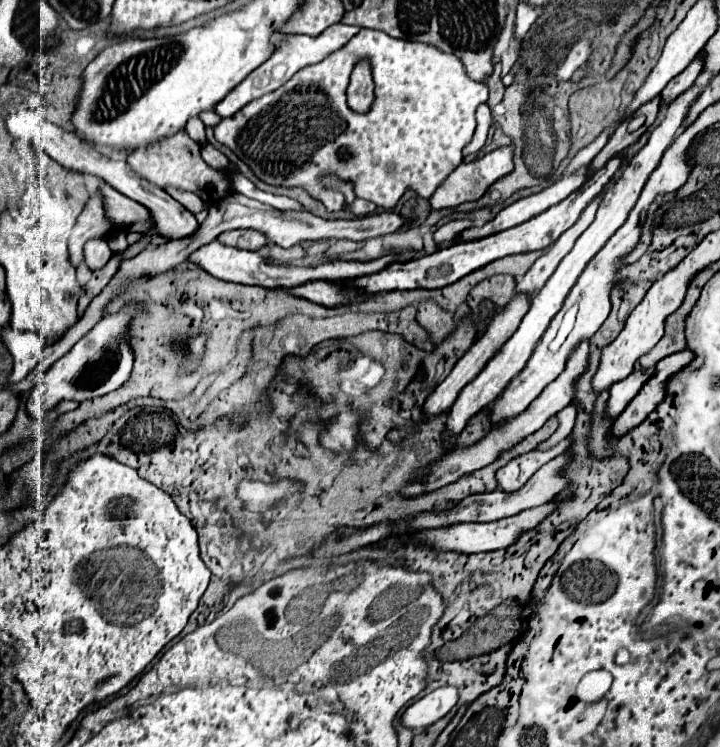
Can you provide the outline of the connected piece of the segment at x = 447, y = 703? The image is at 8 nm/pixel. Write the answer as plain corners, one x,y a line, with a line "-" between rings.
442,686
406,708
400,722
410,730
424,730
442,716
446,716
458,702
458,690
454,686

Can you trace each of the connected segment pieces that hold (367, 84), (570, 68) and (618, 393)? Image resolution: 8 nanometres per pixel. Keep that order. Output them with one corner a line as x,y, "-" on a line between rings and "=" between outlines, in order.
364,58
352,70
350,86
348,86
348,106
354,112
366,112
374,100
374,82
372,82
372,66
=
580,40
574,44
574,52
566,56
566,60
558,66
558,70
554,72
558,80
568,80
586,60
590,54
590,42
588,40
=
632,372
626,380
620,380
618,384
614,384
614,388
610,388
610,398
606,402
608,420
616,420
624,412
628,402
638,394
638,390
650,378
650,374
652,372

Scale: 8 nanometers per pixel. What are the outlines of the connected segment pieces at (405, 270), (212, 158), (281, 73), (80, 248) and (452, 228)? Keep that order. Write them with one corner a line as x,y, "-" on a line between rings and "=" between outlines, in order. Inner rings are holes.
622,154
616,156
614,160
610,160
602,168
602,172
596,172
590,180
586,180
582,184
582,188
578,188
578,192
574,192
574,196
568,196
566,200
562,200
554,208
548,208
540,216
534,216
534,218
530,218
530,220
526,220
526,222
522,222
522,224
518,224
514,228
508,228
504,232
498,232
498,234
492,234
488,238
468,242
468,244
452,244
448,248
436,250
434,254
420,256
420,258
402,262
402,264
400,262
390,264
388,268
384,268
378,274
362,276
362,278
356,278
356,280
352,280
348,284
352,284
356,290
366,290
368,294
390,292
390,290
414,290
414,288
442,288
442,286
448,286
448,284
460,280
462,276
474,272
476,268
482,268
484,264
490,264
492,260
498,260
502,256
522,254
522,252
532,252
532,250
544,250
554,240
558,240
562,232
566,232
570,226
576,224
582,210
602,192
604,184
616,174
616,170
620,168
620,162
622,162
=
204,144
202,146
202,158
212,166
212,168
228,168
230,166
230,160
220,152
216,150
212,144
=
342,22
338,24
332,24
330,28
326,28
322,34
318,36
306,36
306,34
282,34
282,32
274,32
270,36
270,42
274,46
274,52
272,56
260,64
238,88
234,88
234,92
230,96
226,96
226,100
222,100
222,104
218,104
214,110
220,118
228,118
228,116
234,116
242,106
246,106
250,100
254,98
260,98
276,88
280,88
284,82
288,82
300,68
304,66
310,66
310,64
316,64
316,62
322,62
328,54
332,54
334,50
342,48
360,28
358,26
346,26
=
94,192
90,200
86,202
84,210
76,218
76,224
72,228
70,236
70,262
72,266
82,266
84,264
84,244
92,238
102,240
102,238
112,238
118,232
118,226
106,216
106,206
104,206
104,196
100,192
=
450,220
434,232
434,240
436,240
436,244
442,244
446,240
452,240
458,232
462,232
464,228
470,228
470,226
474,226
472,220

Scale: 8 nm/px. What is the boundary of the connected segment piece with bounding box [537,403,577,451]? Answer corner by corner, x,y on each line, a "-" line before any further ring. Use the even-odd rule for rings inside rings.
571,403
566,408
558,412
555,416
559,422
559,426
555,433
546,441
539,444
538,450
545,451
551,449
552,443
556,443
556,440
565,439
572,431
574,427
575,419
577,415
577,407
574,403

